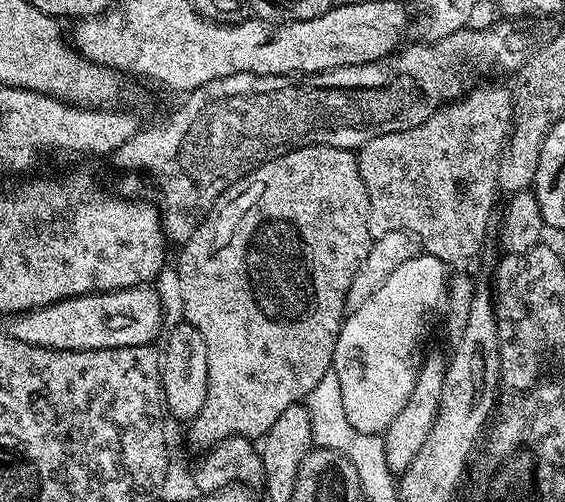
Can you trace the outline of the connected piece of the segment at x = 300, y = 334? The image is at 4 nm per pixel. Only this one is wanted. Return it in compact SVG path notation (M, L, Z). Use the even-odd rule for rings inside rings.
M305 145L301 149L292 149L249 170L244 177L237 178L217 196L209 208L209 214L199 223L195 235L191 235L191 239L180 246L181 254L177 257L177 293L181 296L184 320L199 327L199 335L203 335L203 341L207 343L207 399L203 399L203 407L188 422L191 444L198 445L198 450L205 451L211 445L218 445L225 437L264 438L265 433L271 431L271 423L275 423L275 419L279 419L287 407L308 398L315 383L319 383L319 379L323 379L323 375L330 373L333 368L335 343L341 322L347 316L347 291L351 287L351 279L355 279L355 271L359 271L363 259L367 259L367 251L371 251L374 240L369 230L367 187L363 187L357 153L352 149L330 145Z

